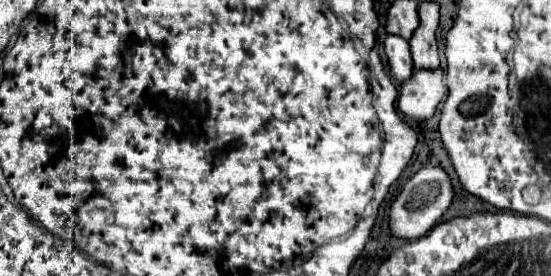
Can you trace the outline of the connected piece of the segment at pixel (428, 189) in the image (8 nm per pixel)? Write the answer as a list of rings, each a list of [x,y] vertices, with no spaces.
[[[424,165],[412,179],[408,179],[408,183],[402,187],[400,195],[390,205],[390,213],[388,213],[390,233],[396,239],[406,239],[406,241],[424,237],[436,223],[440,223],[440,217],[450,207],[452,197],[454,197],[454,191],[452,191],[448,173],[442,167]]]

